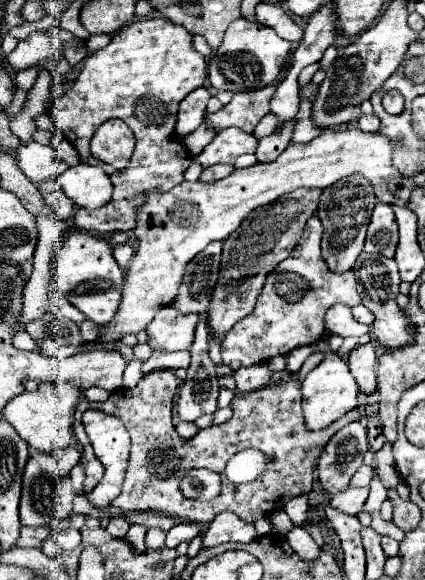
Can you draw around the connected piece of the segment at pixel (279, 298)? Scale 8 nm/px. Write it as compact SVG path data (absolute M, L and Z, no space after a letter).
M311 217L295 251L283 259L275 271L269 273L253 313L241 319L241 323L237 323L237 327L225 335L221 343L221 355L223 363L233 371L269 361L275 355L287 355L297 347L317 343L325 333L323 317L331 305L347 303L353 307L361 303L353 271L339 275L327 269L327 263L321 257L321 233L321 221Z

